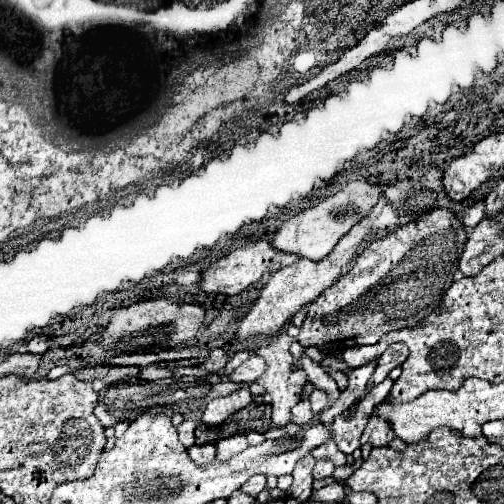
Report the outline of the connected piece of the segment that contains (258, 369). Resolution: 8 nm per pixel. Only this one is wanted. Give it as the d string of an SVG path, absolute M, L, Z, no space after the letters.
M251 354L249 360L245 360L239 368L235 368L235 372L229 376L233 382L255 382L261 378L261 374L267 370L267 362L257 356L257 354Z

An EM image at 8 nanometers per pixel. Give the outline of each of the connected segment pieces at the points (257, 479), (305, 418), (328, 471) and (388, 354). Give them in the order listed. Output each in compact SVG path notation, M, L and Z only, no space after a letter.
M251 476L251 478L241 486L241 490L243 490L245 494L253 496L253 498L255 498L263 488L265 488L265 476Z
M301 400L301 402L291 410L291 420L293 420L295 424L301 424L301 426L311 424L311 422L315 420L315 414L313 414L313 410L311 410L311 402L309 402L309 400Z
M317 460L315 468L313 468L313 478L315 480L323 480L323 478L329 478L333 474L335 466L331 460Z
M401 342L391 344L391 346L383 352L383 356L377 360L377 368L375 368L375 372L373 372L373 380L369 380L369 388L371 388L373 384L383 382L383 380L387 378L387 374L389 374L395 366L401 366L407 356L409 356L407 344L401 344Z

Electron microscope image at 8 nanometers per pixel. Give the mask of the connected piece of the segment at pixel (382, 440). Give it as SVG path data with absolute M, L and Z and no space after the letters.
M371 414L369 422L367 422L367 428L361 436L361 446L363 444L371 444L371 446L389 446L389 442L395 438L395 432L393 432L393 426L385 420L385 418L379 418L377 414Z

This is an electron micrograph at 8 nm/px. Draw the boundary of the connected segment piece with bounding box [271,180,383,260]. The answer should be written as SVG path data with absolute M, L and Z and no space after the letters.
M349 182L343 190L323 198L321 202L317 202L315 206L309 206L301 212L297 212L295 216L291 216L289 220L285 220L277 232L273 234L273 246L283 250L283 252L295 252L301 258L309 258L309 260L321 260L325 258L335 244L359 222L363 220L371 208L377 204L379 196L381 196L381 186L377 184L369 184L369 182Z

